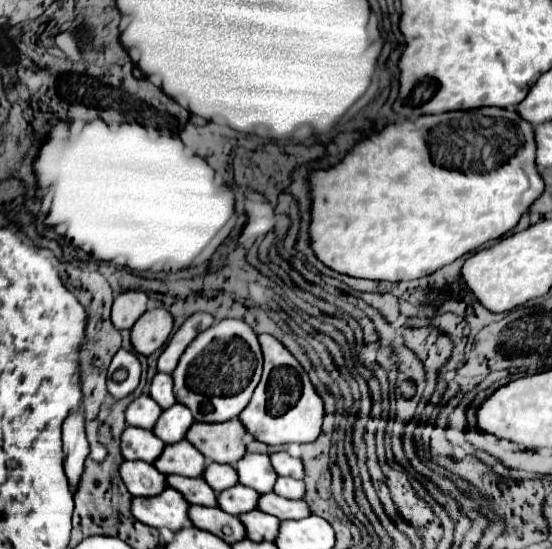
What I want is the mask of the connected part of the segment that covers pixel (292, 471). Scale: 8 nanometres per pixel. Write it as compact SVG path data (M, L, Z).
M277 452L277 454L271 454L271 462L279 476L305 478L305 466L303 466L301 458L293 458L287 452Z

